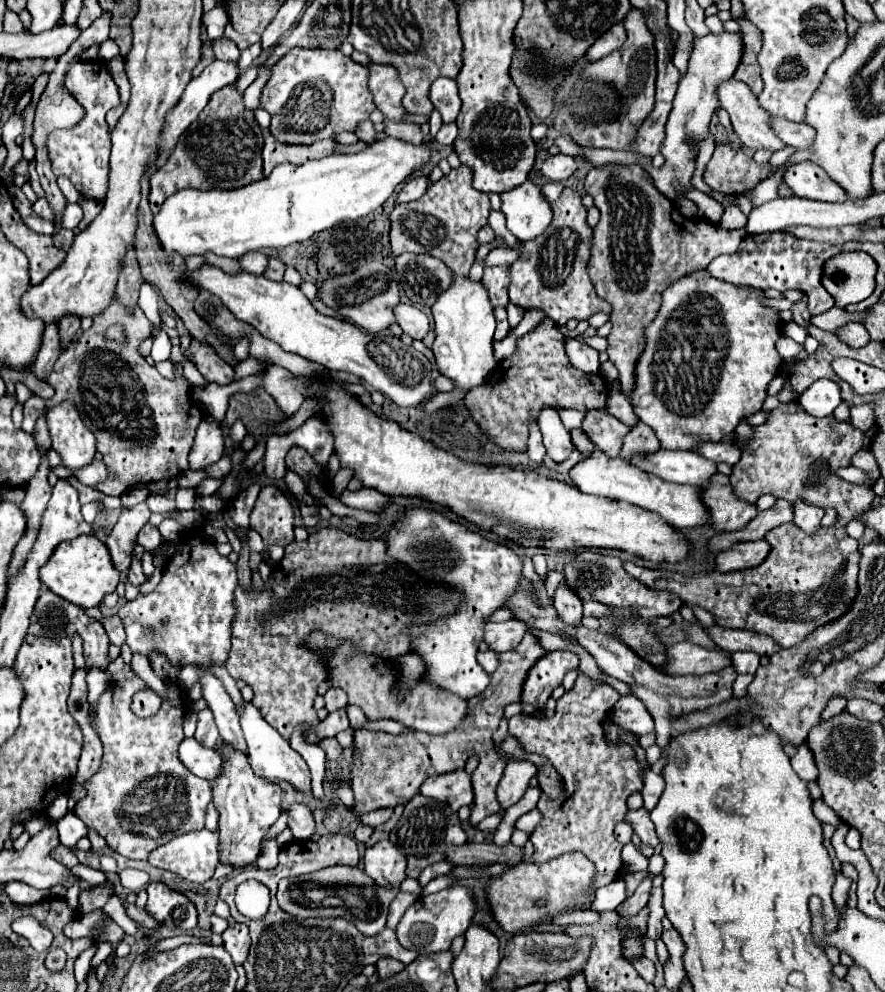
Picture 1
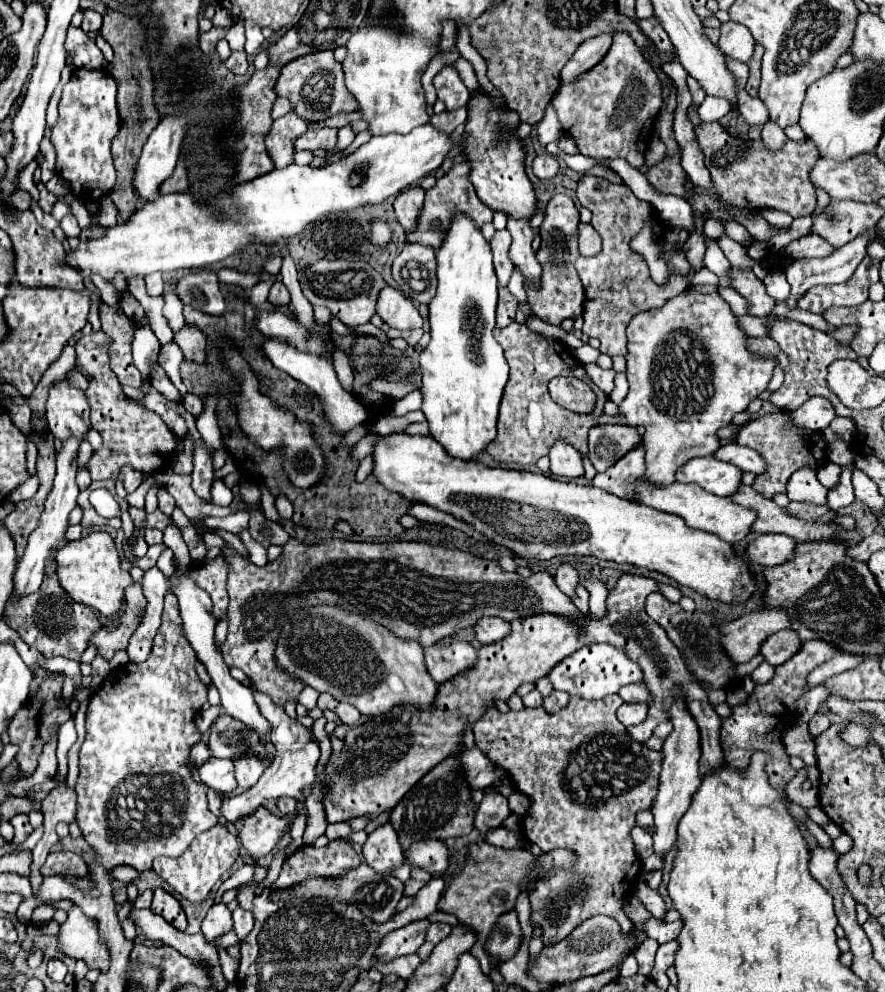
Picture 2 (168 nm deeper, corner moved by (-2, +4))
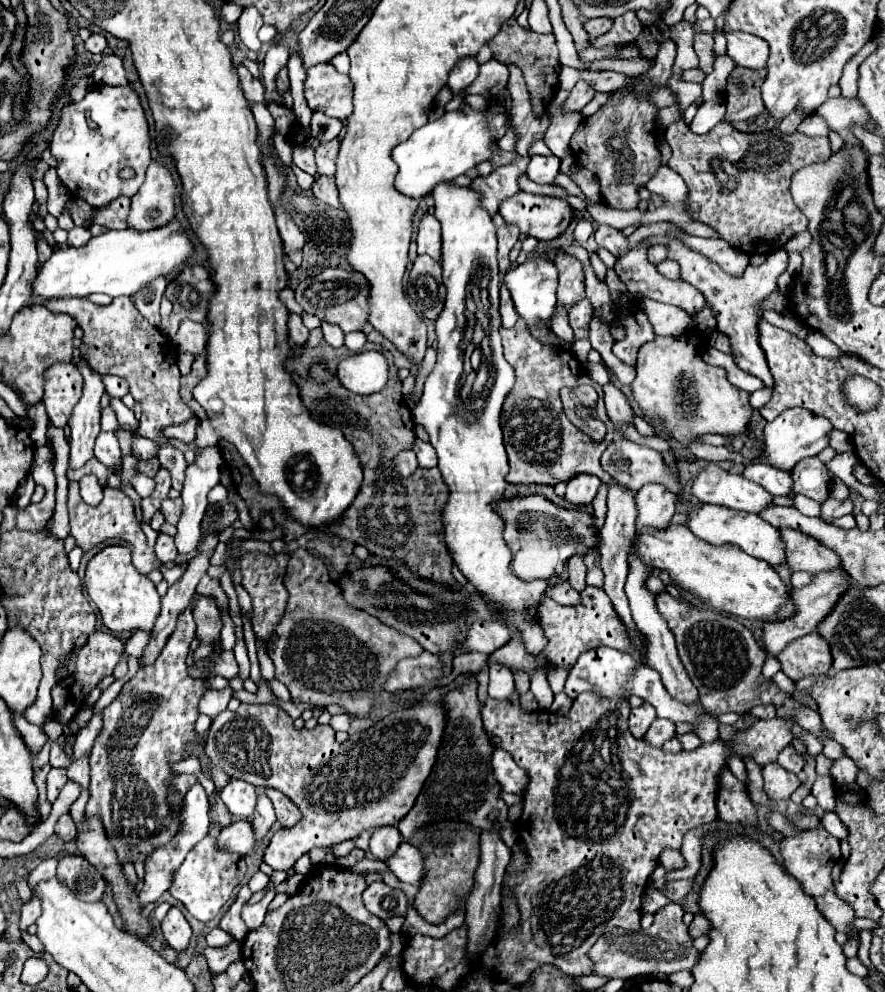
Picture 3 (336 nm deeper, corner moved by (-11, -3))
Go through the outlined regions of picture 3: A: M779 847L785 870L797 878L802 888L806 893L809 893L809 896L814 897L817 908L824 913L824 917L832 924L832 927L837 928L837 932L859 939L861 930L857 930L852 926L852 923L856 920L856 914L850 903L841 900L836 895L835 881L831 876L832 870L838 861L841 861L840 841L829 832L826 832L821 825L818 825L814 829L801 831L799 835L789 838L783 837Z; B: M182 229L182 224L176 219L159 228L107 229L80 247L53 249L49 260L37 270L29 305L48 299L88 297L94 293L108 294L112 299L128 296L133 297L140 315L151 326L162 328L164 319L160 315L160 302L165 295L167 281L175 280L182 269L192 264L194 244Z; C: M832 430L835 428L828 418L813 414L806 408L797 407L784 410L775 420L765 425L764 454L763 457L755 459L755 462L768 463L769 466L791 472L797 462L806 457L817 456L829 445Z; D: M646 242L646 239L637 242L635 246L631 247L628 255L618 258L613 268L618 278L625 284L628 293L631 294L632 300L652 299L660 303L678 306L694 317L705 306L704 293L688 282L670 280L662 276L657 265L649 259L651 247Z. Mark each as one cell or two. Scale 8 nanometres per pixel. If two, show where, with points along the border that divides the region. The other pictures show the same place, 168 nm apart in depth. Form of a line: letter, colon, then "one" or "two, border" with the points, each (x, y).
A: one
B: two, border (167, 280), (162, 276), (158, 276), (132, 296)
C: one
D: one

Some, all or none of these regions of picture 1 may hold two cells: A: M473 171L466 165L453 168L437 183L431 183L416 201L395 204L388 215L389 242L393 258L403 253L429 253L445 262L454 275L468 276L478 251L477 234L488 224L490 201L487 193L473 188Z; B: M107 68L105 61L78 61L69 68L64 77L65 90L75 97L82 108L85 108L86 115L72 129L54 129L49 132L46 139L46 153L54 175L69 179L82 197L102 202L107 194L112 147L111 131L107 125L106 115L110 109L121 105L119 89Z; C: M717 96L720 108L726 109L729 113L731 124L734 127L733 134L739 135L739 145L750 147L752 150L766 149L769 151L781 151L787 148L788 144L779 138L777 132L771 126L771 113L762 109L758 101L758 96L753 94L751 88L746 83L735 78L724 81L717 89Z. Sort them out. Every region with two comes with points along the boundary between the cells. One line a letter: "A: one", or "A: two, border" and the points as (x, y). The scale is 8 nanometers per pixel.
A: one
B: one
C: one

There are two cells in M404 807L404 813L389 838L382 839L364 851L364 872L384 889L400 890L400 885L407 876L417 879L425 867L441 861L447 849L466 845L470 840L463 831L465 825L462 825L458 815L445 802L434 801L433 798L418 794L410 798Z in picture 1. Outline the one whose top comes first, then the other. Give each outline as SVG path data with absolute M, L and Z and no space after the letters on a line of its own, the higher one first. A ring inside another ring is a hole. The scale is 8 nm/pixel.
M418 794L410 798L404 807L404 813L389 834L389 839L406 858L407 876L417 879L425 867L441 861L447 849L452 846L466 845L470 840L463 831L463 828L466 828L465 825L462 825L458 815L445 802L434 801L433 798Z
M382 839L368 847L363 857L363 870L369 878L384 889L398 889L407 877L406 858L390 839Z

